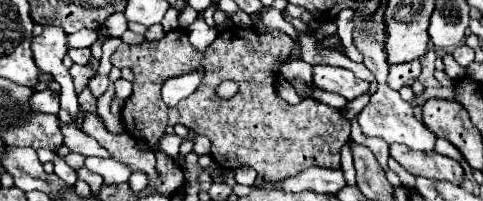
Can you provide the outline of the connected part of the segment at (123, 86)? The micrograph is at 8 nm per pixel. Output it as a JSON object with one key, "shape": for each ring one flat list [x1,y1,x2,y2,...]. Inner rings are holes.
{"shape":[[117,79,117,81,115,81,115,95,117,95,121,101,129,99,131,93,133,93,133,85,131,85,129,81,125,81,125,79]]}

